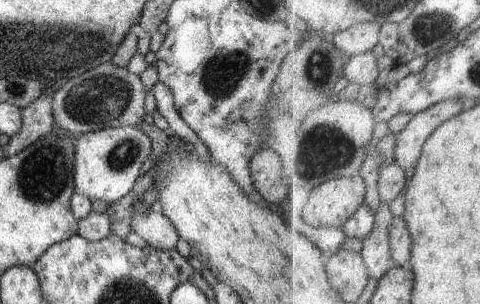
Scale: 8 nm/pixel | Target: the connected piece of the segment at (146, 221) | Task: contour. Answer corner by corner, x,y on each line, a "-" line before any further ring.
151,209
147,214
135,215
131,221
131,228
147,241
149,247
157,250
172,249
179,240
172,220
165,214

